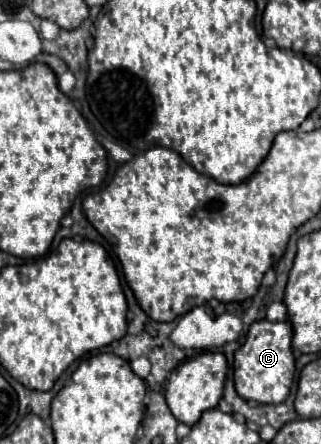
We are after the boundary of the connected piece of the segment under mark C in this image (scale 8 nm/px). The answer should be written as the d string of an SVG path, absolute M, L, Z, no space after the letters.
M259 320L251 324L245 344L235 352L235 390L241 398L255 400L259 404L279 404L289 396L295 374L291 338L293 326L289 320L283 322Z

